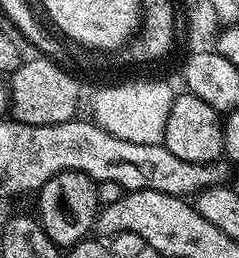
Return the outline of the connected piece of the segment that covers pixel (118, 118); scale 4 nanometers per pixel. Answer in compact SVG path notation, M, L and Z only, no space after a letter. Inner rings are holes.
M127 82L124 86L107 86L95 94L91 102L93 120L105 132L117 136L117 140L129 140L129 144L160 145L165 136L165 120L169 120L169 108L177 93L167 82Z

